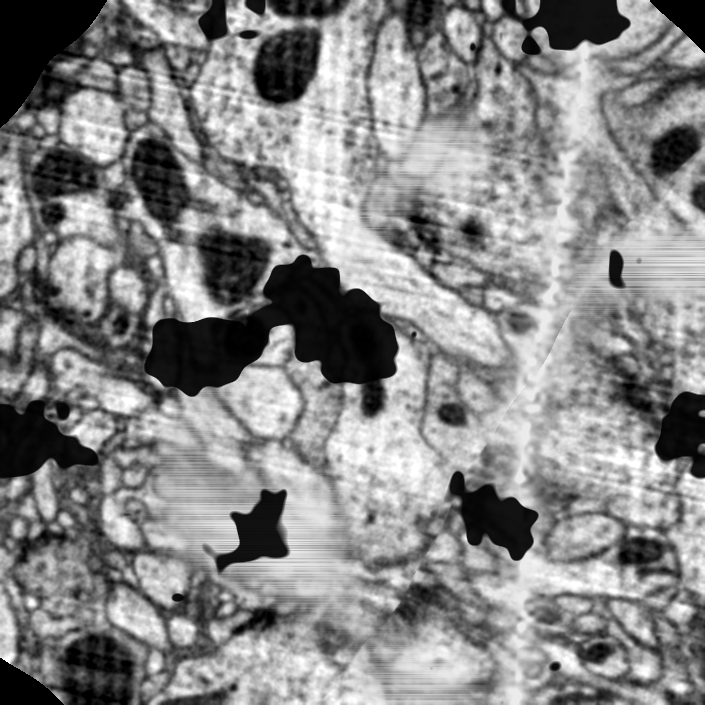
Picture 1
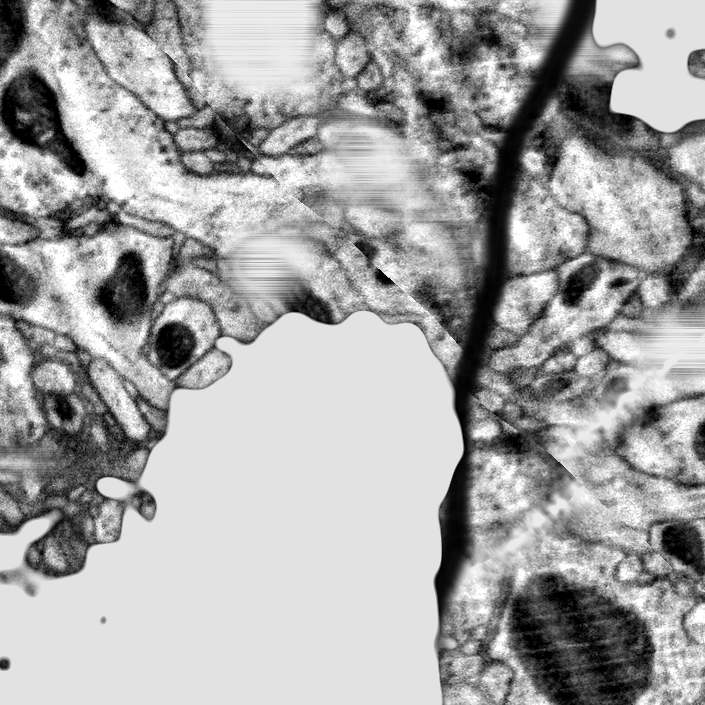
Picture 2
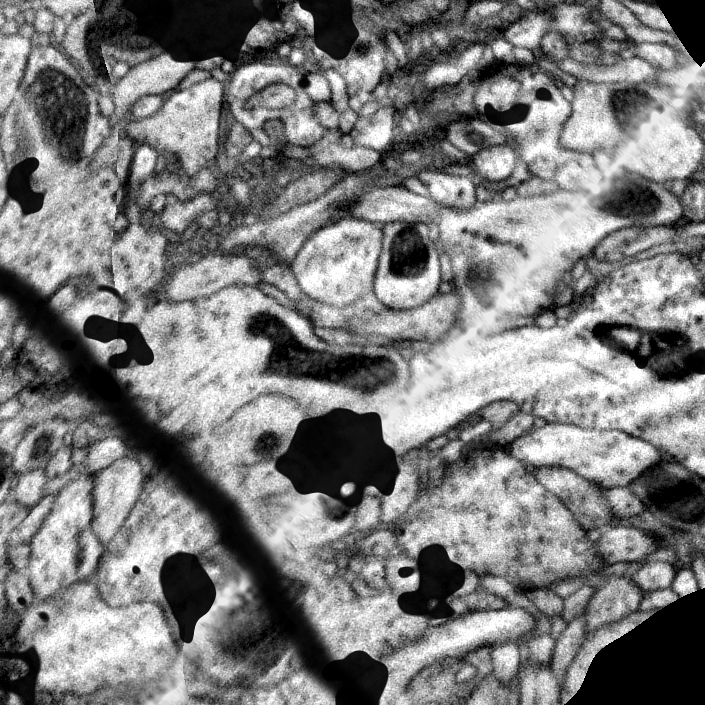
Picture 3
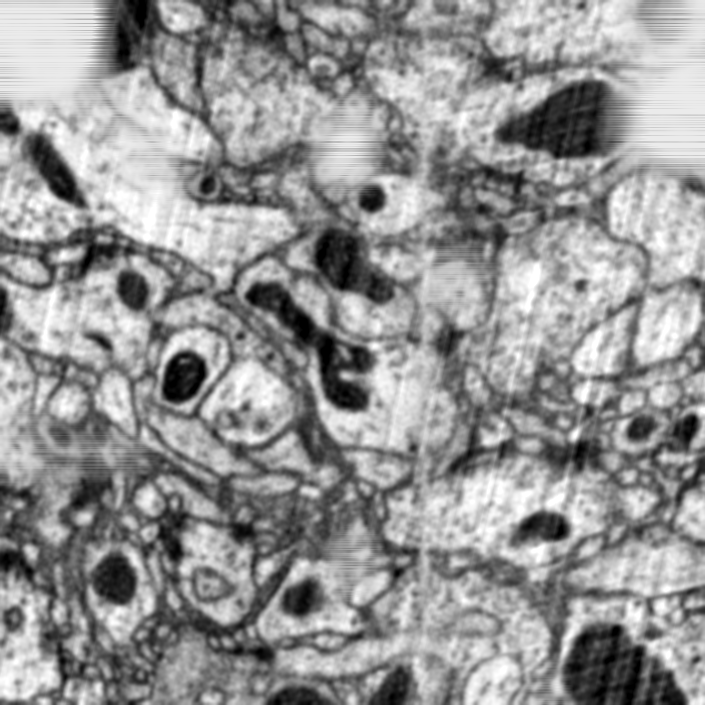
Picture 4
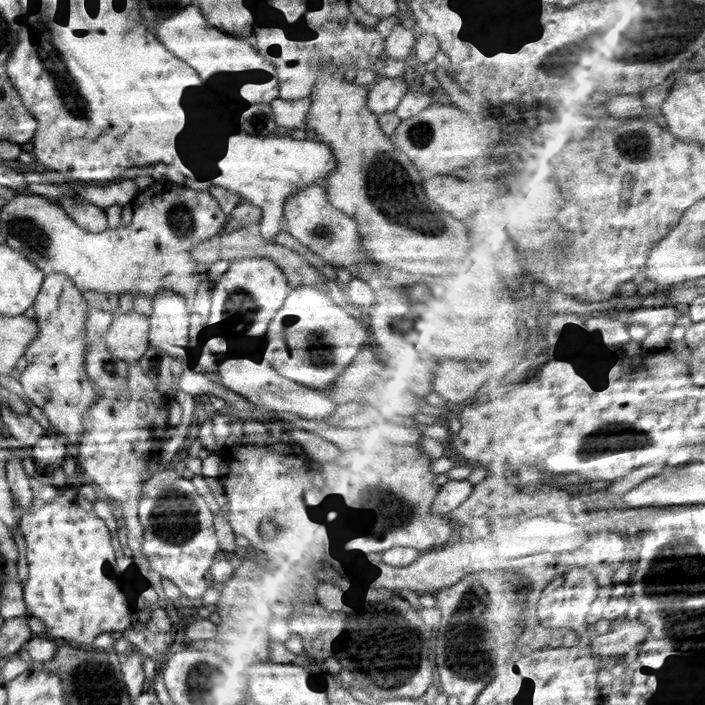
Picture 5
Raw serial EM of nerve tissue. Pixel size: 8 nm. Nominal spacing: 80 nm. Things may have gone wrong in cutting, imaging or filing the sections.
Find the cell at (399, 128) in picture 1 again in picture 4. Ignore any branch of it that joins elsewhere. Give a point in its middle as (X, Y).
(134, 93)

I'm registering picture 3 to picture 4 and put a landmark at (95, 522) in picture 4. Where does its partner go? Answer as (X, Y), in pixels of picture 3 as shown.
(411, 83)

